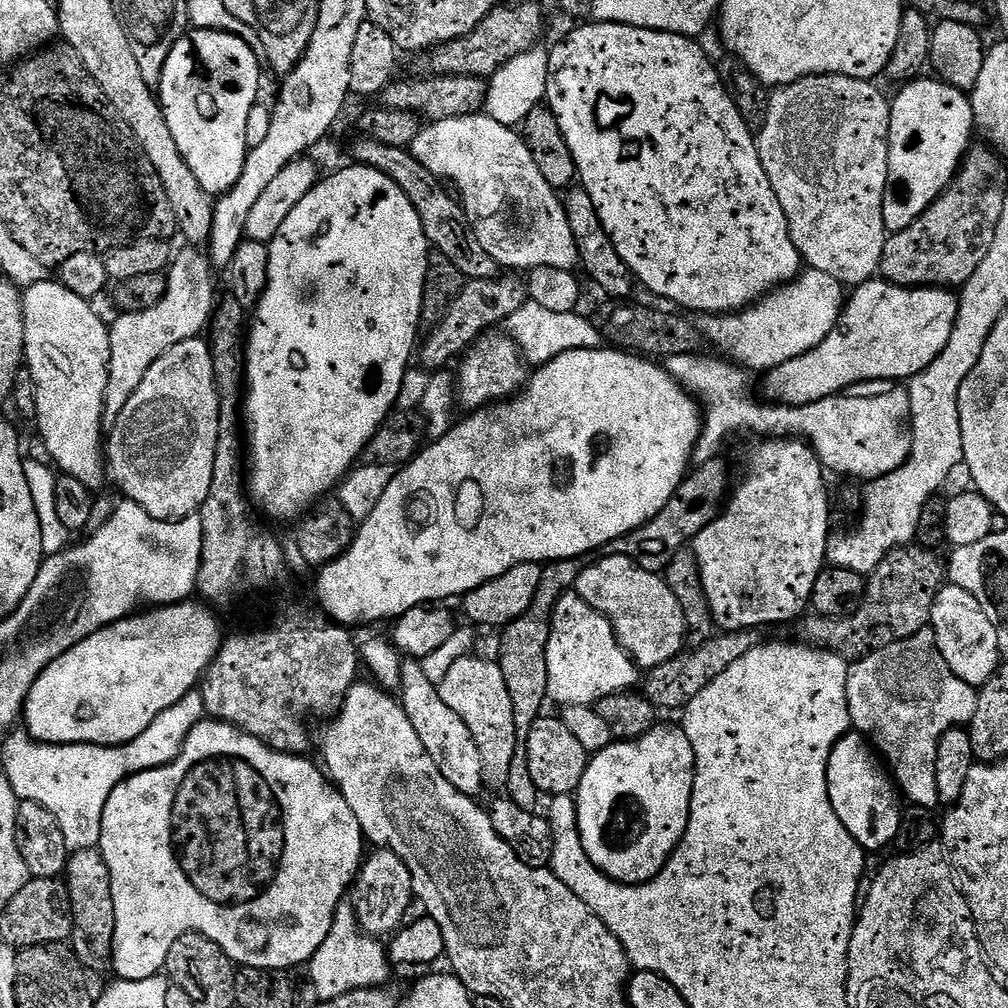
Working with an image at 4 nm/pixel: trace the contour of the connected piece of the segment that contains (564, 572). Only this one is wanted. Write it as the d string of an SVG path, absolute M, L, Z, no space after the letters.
M579 559L557 560L544 568L542 582L538 586L538 594L534 594L534 602L530 602L530 610L518 618L514 618L503 629L504 637L500 640L500 656L498 663L502 670L502 678L506 678L506 690L510 690L510 702L514 702L514 730L517 746L514 750L514 762L510 765L510 778L506 789L507 799L518 802L522 810L536 812L536 803L542 800L542 794L534 786L534 778L530 778L528 765L528 735L530 726L545 711L544 704L548 700L548 649L546 633L550 628L552 612L561 596L575 585L580 576L582 564Z

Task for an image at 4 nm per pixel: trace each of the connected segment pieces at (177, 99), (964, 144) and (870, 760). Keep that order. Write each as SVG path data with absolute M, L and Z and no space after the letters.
M188 30L181 36L174 50L170 50L170 58L166 58L166 66L162 70L158 99L164 110L166 126L170 126L170 134L174 134L178 154L186 158L186 166L190 166L194 178L198 178L202 190L206 190L213 198L223 196L231 190L234 182L238 182L248 157L246 114L250 114L258 102L259 96L256 95L260 92L260 64L262 68L257 49L253 45L252 48L236 32Z
M921 78L918 80L909 80L903 85L904 88L895 97L891 97L890 103L892 105L892 113L890 114L890 134L888 135L888 185L886 186L886 194L884 195L884 221L888 227L889 233L900 232L904 228L909 228L922 213L928 209L939 196L952 185L952 179L956 176L956 172L960 169L960 164L964 160L965 154L969 148L973 147L975 116L972 113L972 101L965 93L960 92L954 86L945 84L939 78Z
M855 730L848 731L830 754L828 793L830 806L834 806L834 814L842 818L842 826L850 830L861 848L884 848L895 841L902 815L901 797L881 757L874 751L871 743Z

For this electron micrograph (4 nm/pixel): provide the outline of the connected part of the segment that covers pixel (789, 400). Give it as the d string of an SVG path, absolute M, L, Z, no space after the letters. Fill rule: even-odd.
M873 278L864 284L855 285L847 297L846 303L836 323L835 330L814 350L782 366L772 369L763 377L764 392L769 401L777 404L802 406L818 402L822 398L839 396L845 390L851 390L856 384L865 384L871 380L890 380L908 382L917 376L950 342L950 333L954 331L954 322L958 318L959 295L946 288L903 288L883 278Z

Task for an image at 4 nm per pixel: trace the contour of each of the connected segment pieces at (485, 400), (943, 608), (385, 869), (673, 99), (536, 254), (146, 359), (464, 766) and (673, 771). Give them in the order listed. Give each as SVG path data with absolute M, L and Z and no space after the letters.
M492 330L481 335L480 339L463 353L459 364L460 376L458 372L455 377L455 391L458 396L460 394L461 406L468 408L464 410L486 408L489 404L509 399L530 379L530 368L520 348L513 342L511 336L500 330Z
M945 583L936 595L930 627L950 670L954 670L954 674L970 687L980 689L1002 667L998 630L994 630L994 622L986 618L986 610L978 606L974 594L966 594L966 590L954 583Z
M376 848L373 853L373 856L371 853L361 863L354 881L354 893L356 892L354 907L356 916L360 920L360 927L369 936L384 938L384 935L387 937L389 934L395 933L405 923L404 915L407 914L408 907L414 904L412 879L410 870L406 870L406 866L402 862L402 858L398 858L398 854L394 854L388 848Z
M591 23L574 29L556 49L553 47L549 51L546 107L552 111L554 118L558 118L558 126L562 126L562 138L566 138L566 146L570 146L579 187L584 188L590 198L594 198L594 210L598 210L598 218L602 218L602 226L606 226L606 234L610 234L614 250L622 254L622 262L630 266L633 277L639 283L641 280L654 295L677 304L672 305L677 309L695 314L739 312L772 289L795 280L802 271L800 251L790 238L786 214L782 214L778 194L774 194L774 186L770 186L770 178L766 178L757 137L742 118L732 95L724 89L717 65L714 60L712 64L700 42L690 36L625 24Z
M487 114L433 120L421 127L419 134L412 140L410 151L414 158L418 158L418 162L422 162L422 166L426 166L426 170L430 170L435 176L441 178L449 176L456 183L455 191L464 205L464 212L468 216L474 234L478 234L478 242L482 242L486 254L490 254L490 258L494 258L501 269L520 270L516 268L524 268L523 270L531 270L538 266L554 266L557 270L573 270L579 265L578 246L574 242L574 234L570 234L570 222L566 222L561 197L558 195L557 189L552 188L550 182L546 182L546 178L542 178L542 174L538 174L538 166L534 163L534 158L526 146L524 137L515 127L494 122L494 118L490 118Z
M188 250L180 257L173 259L166 269L168 281L166 282L166 294L162 294L162 300L156 306L150 306L150 310L141 312L125 312L117 315L116 321L110 324L110 366L108 367L108 385L104 391L104 418L105 421L111 422L118 418L122 406L130 402L130 394L138 390L138 385L142 378L146 378L146 370L166 354L178 342L197 339L207 329L213 311L218 303L218 295L214 284L215 278L212 277L212 264L203 256L200 250Z
M408 658L401 666L401 684L398 699L406 710L406 718L410 718L418 738L422 738L422 746L426 746L426 754L434 758L434 766L442 770L442 778L454 786L462 794L473 798L479 797L480 788L485 787L482 754L478 754L478 742L474 742L474 734L470 734L470 726L446 706L440 697L437 684L430 682L423 663L416 658Z
M664 722L657 723L655 728L642 734L642 738L614 742L606 750L595 753L574 793L582 850L586 850L590 862L619 884L644 884L655 878L686 834L695 773L694 746L690 746L690 738L686 738L683 727L671 728Z

